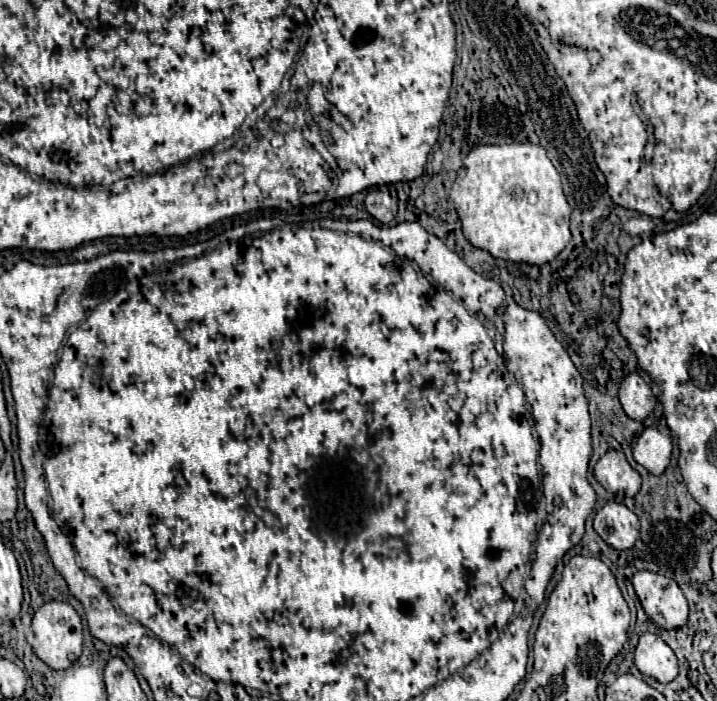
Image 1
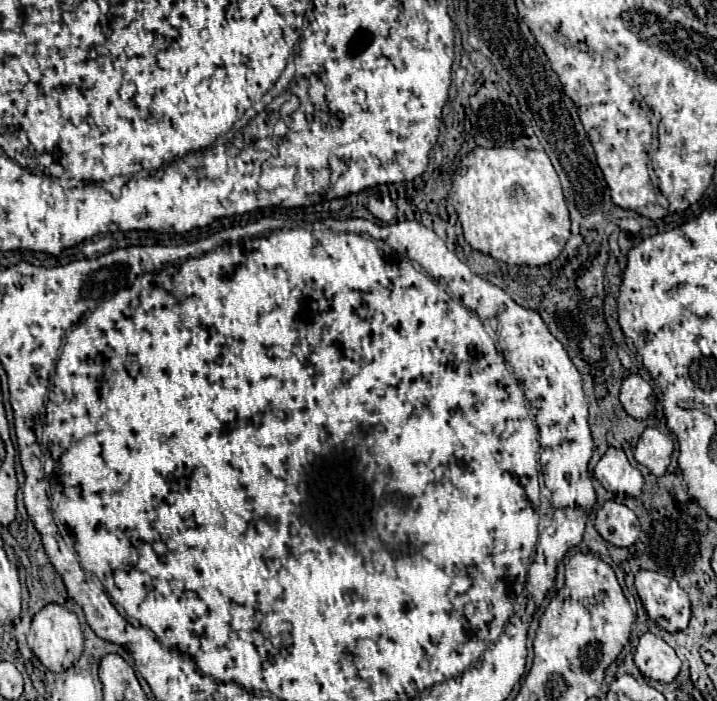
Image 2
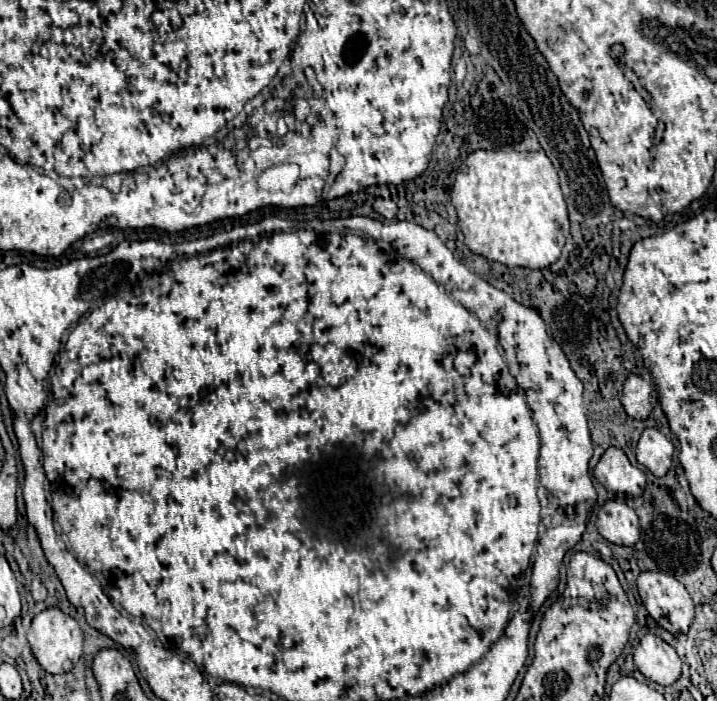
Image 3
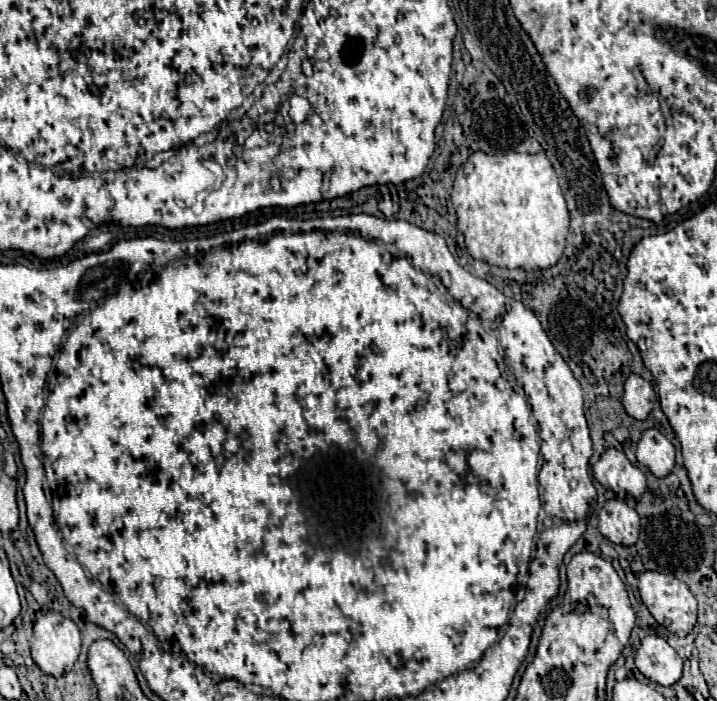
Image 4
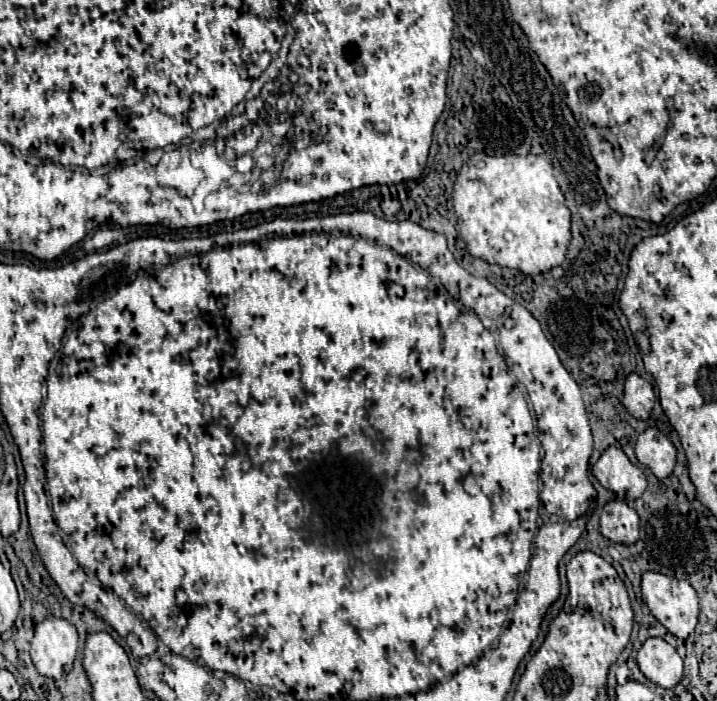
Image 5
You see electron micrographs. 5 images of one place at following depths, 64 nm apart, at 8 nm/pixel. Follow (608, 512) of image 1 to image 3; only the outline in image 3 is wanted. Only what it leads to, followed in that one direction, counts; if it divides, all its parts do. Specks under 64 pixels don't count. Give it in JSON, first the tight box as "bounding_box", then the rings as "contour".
{"bounding_box":[596,500,640,546],"contour":[[[608,500],[600,508],[596,528],[608,542],[618,546],[634,546],[640,538],[640,522],[636,512],[614,500]]]}

